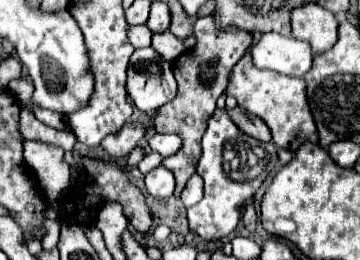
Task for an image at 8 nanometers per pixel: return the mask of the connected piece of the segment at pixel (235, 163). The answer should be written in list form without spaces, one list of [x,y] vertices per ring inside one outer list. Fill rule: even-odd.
[[[217,108],[209,118],[209,126],[203,134],[203,156],[197,164],[197,174],[205,182],[205,196],[199,204],[187,208],[189,228],[205,240],[219,240],[229,236],[239,224],[243,204],[259,190],[269,172],[279,166],[277,146],[273,142],[261,142],[243,134],[229,118],[227,108]]]

